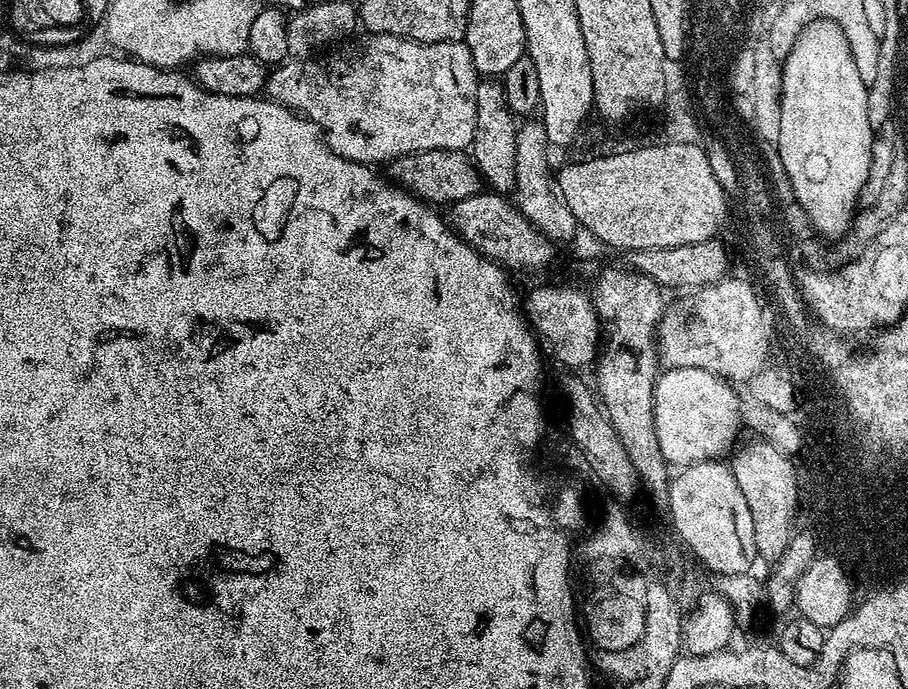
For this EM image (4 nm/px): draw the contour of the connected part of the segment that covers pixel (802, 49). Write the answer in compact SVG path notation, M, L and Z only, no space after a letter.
M816 20L804 26L800 35L791 43L788 56L783 61L785 98L784 133L781 151L788 172L795 181L796 191L805 208L812 212L813 220L826 232L838 232L842 238L849 235L854 213L861 203L861 190L868 167L868 121L864 106L868 102L869 85L862 75L862 68L851 56L846 34L834 21Z

